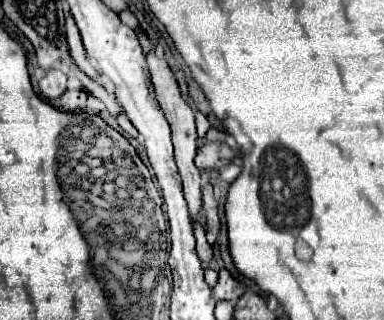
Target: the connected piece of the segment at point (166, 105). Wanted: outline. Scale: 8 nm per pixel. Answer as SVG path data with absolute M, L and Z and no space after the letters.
M150 50L146 54L146 60L148 60L148 68L150 68L150 78L152 78L152 84L154 84L154 90L156 90L156 98L164 110L164 116L172 128L172 142L174 142L174 156L176 156L176 164L178 164L178 172L182 176L182 186L184 186L184 196L186 196L186 202L188 202L188 210L190 210L190 218L192 222L196 220L196 216L200 214L200 208L202 208L202 190L200 190L200 170L196 168L194 164L194 156L196 156L196 128L194 128L194 112L190 108L190 104L182 98L180 94L180 88L178 88L178 82L166 62L166 58L160 58L156 56L154 50Z

